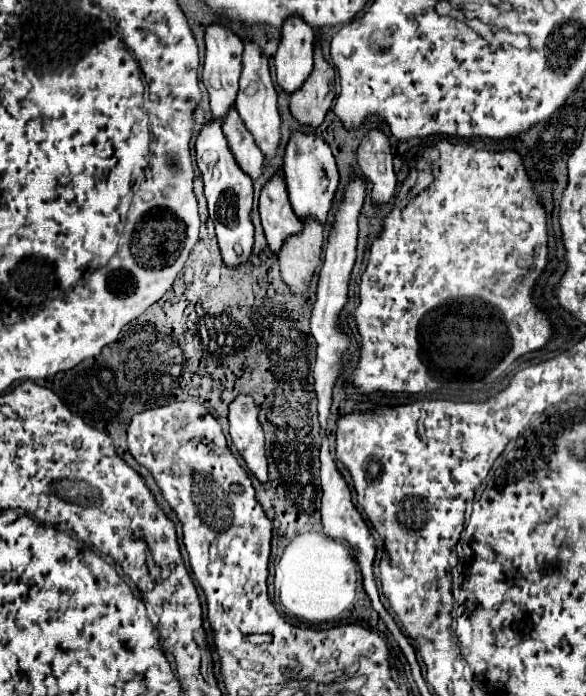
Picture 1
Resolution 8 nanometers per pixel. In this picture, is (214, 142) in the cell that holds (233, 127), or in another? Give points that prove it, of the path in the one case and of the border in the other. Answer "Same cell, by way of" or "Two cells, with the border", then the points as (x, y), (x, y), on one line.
Two cells, with the border (223, 122), (222, 131), (236, 163), (244, 173), (247, 173), (254, 180)

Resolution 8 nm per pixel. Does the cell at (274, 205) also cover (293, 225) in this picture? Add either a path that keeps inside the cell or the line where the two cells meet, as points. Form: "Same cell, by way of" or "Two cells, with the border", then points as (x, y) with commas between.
Same cell, by way of (280, 220)

